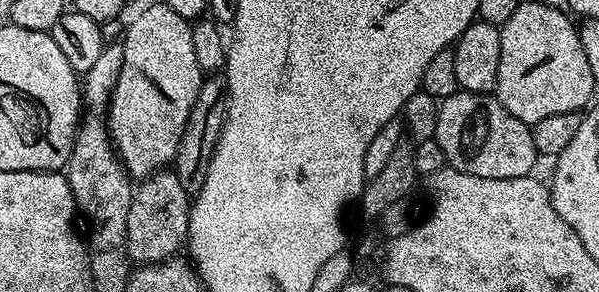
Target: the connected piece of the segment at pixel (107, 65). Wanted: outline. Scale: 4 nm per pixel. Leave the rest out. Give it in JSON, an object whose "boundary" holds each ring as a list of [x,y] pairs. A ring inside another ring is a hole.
{"boundary":[[[123,42],[105,44],[97,60],[83,74],[80,83],[81,102],[86,112],[76,130],[75,144],[72,146],[71,157],[66,168],[68,184],[74,193],[77,208],[90,221],[89,244],[100,251],[108,251],[115,245],[125,244],[126,219],[129,217],[130,201],[134,190],[131,176],[116,154],[115,147],[112,146],[104,116],[124,63]]]}

